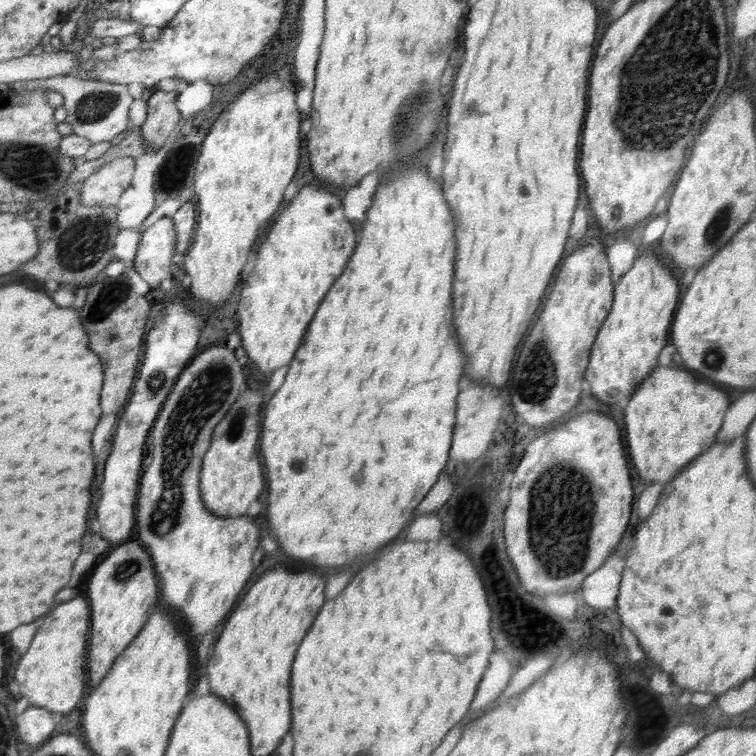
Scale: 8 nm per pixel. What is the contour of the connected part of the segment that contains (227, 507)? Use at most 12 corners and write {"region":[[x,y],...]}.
{"region":[[246,390],[214,428],[205,507],[244,516],[264,488],[262,394]]}

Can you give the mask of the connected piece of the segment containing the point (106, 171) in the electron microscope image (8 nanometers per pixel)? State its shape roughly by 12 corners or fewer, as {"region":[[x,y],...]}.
{"region":[[123,156],[83,180],[80,200],[114,206],[131,184],[135,157]]}

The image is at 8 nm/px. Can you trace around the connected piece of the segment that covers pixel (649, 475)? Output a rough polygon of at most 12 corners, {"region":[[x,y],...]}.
{"region":[[656,368],[626,401],[630,460],[666,485],[712,446],[730,400]]}

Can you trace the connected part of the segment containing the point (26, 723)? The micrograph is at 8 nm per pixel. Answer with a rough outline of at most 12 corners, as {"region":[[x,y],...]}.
{"region":[[28,708],[16,716],[20,740],[40,744],[56,728],[52,711]]}

